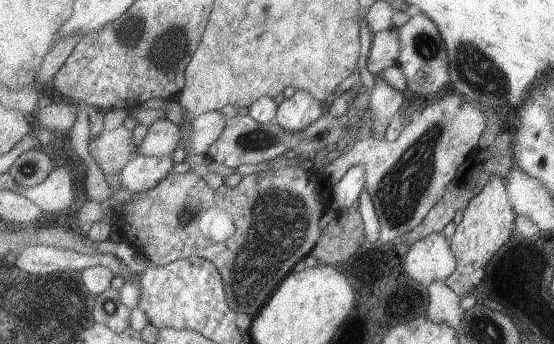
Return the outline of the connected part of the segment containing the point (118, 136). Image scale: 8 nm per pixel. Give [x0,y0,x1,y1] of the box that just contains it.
[88,127,137,191]

